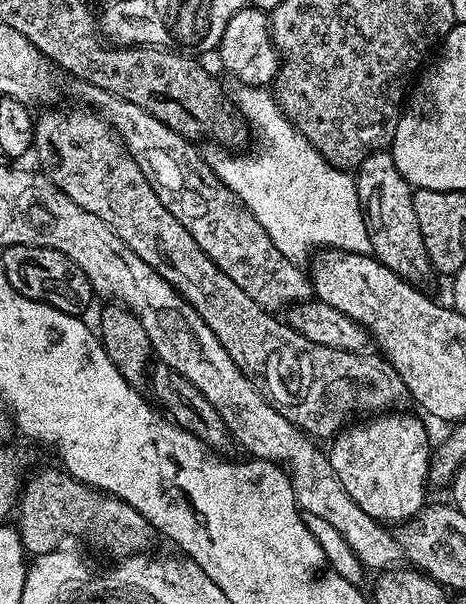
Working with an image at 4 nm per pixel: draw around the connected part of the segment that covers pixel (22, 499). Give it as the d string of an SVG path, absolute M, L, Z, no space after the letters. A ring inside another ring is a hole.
M58 467L39 472L22 485L17 501L17 531L23 547L32 557L56 551L66 536L80 536L95 548L104 548L118 558L138 556L157 540L155 528L133 506L107 493L74 480Z

